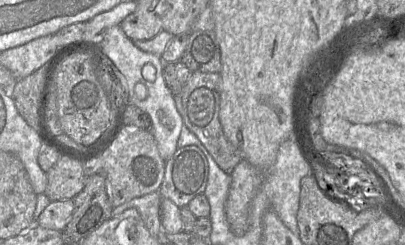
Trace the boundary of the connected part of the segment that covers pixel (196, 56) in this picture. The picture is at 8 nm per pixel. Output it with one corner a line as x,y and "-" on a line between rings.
214,30
190,32
180,61
191,72
219,73
221,70
220,47

